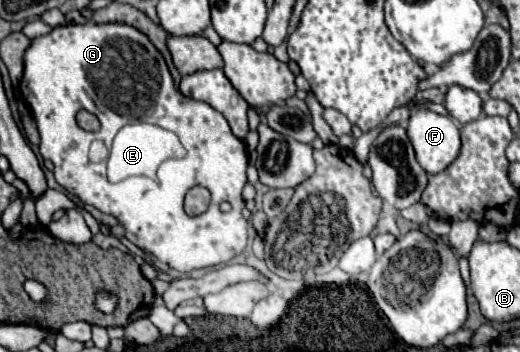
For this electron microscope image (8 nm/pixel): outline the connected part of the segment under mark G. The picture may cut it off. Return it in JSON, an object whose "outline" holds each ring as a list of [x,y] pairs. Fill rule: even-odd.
{"outline":[[[96,22],[82,24],[82,26],[66,24],[60,28],[54,28],[50,34],[34,38],[30,48],[26,50],[24,78],[20,82],[20,92],[40,132],[40,154],[42,158],[54,164],[56,182],[68,194],[74,194],[82,204],[90,204],[104,214],[112,214],[124,226],[126,238],[132,244],[136,244],[144,252],[150,252],[156,260],[168,264],[180,274],[186,274],[198,268],[226,264],[234,256],[244,252],[246,240],[248,240],[248,222],[240,210],[244,208],[242,188],[246,184],[246,166],[248,166],[246,146],[240,138],[232,134],[226,118],[218,110],[214,110],[206,102],[186,98],[174,86],[174,80],[166,68],[162,54],[154,48],[154,44],[142,32],[138,32],[136,28],[128,24],[96,24]],[[82,108],[96,114],[96,118],[100,120],[98,132],[86,132],[78,126],[76,114]],[[136,122],[148,122],[148,124],[154,124],[154,126],[160,126],[164,130],[172,130],[178,134],[188,154],[186,158],[176,160],[176,182],[158,182],[144,176],[136,176],[136,178],[128,178],[128,180],[112,184],[106,178],[106,162],[92,164],[88,160],[88,148],[92,140],[104,140],[104,144],[110,146],[116,132],[122,126],[136,124]],[[194,186],[208,188],[212,194],[212,202],[206,214],[190,218],[184,212],[184,196]],[[222,202],[230,203],[231,210],[223,212],[220,208]]]}

